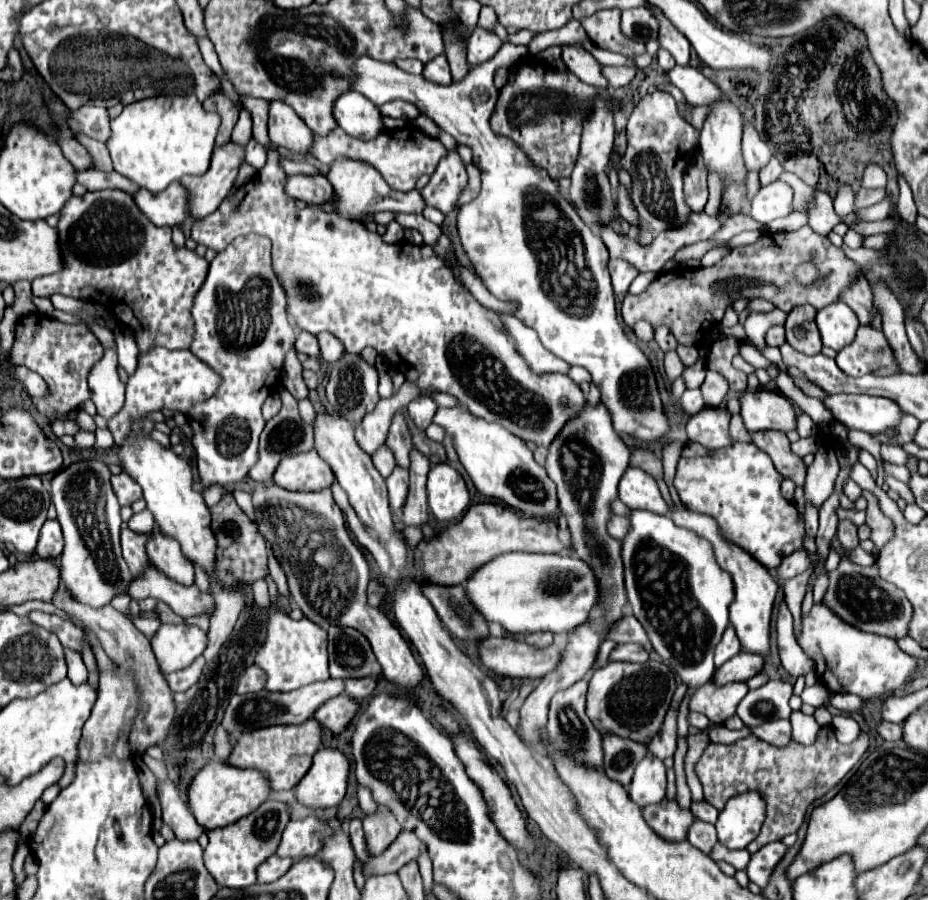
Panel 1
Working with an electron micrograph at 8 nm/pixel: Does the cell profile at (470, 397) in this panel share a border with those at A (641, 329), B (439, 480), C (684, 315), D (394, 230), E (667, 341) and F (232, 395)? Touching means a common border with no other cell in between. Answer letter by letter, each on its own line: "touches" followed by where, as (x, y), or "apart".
A: apart
B: apart
C: apart
D: touches (390, 243)
E: apart
F: touches (271, 268)

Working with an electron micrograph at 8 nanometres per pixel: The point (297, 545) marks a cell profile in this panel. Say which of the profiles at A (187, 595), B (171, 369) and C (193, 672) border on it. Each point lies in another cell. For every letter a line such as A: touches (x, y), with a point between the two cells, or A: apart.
A: apart
B: apart
C: apart

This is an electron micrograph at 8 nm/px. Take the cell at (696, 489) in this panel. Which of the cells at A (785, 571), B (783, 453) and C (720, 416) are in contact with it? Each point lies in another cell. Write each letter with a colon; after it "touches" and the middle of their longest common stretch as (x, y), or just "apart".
A: touches (788, 555)
B: touches (768, 457)
C: touches (709, 450)

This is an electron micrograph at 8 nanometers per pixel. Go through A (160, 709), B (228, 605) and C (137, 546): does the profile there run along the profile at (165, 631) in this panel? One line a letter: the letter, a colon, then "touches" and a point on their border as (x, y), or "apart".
A: touches (156, 659)
B: touches (206, 644)
C: apart

